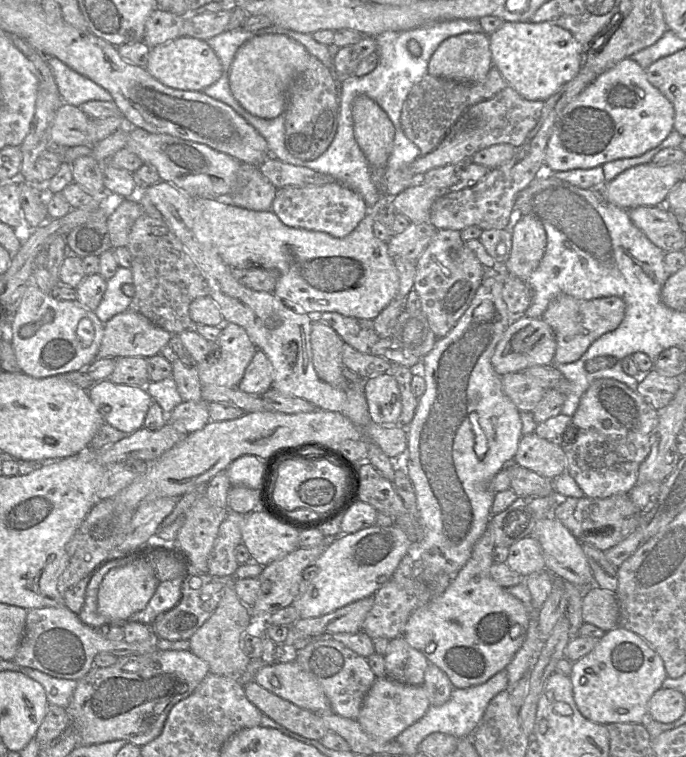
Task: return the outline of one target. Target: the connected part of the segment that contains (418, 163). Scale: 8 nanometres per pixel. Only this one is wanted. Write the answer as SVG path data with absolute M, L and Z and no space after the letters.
M494 66L486 79L478 83L460 82L426 74L412 87L401 111L402 130L406 137L420 149L419 157L410 164L410 171L413 174L425 174L433 168L457 165L472 158L477 152L497 144L510 144L518 148L536 127L543 106L544 101L523 98Z

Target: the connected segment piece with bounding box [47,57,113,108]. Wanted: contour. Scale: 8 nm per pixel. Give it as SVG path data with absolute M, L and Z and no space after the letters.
M47 57L47 62L64 103L80 108L88 101L113 101L110 93L104 88L75 72L58 58Z

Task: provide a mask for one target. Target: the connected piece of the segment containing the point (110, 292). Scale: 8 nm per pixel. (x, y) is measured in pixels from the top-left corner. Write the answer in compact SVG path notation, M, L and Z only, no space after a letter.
M118 267L113 277L107 280L106 291L94 311L98 319L105 323L113 316L128 310L132 298L124 295L121 288L124 284L133 284L130 268Z

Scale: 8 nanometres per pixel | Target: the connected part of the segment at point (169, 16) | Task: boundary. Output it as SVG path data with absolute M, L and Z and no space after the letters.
M155 9L145 23L143 42L149 48L182 36L183 16Z

